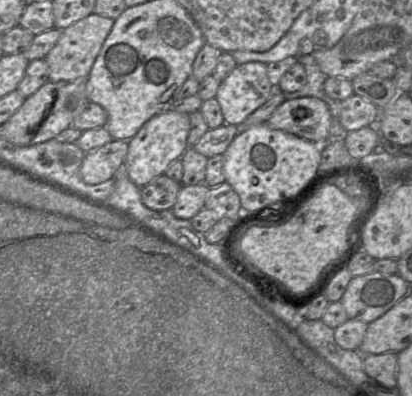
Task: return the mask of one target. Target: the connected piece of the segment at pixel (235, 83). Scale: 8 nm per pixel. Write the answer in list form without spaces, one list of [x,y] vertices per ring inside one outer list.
[[[254,61],[237,65],[220,82],[215,99],[220,105],[224,123],[237,126],[263,105],[270,93],[271,83],[267,76],[266,64]]]

